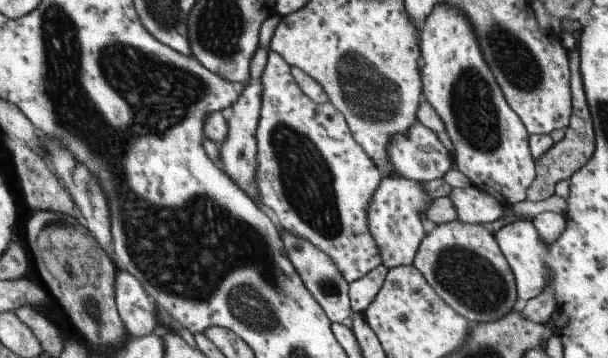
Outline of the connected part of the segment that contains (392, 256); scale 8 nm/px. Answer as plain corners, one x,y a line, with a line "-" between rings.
384,176
378,194
374,194
374,202
370,202
370,230
382,248
383,264
388,269
414,265
421,242
428,236
422,219
429,214
434,198
428,197
423,184
424,181

